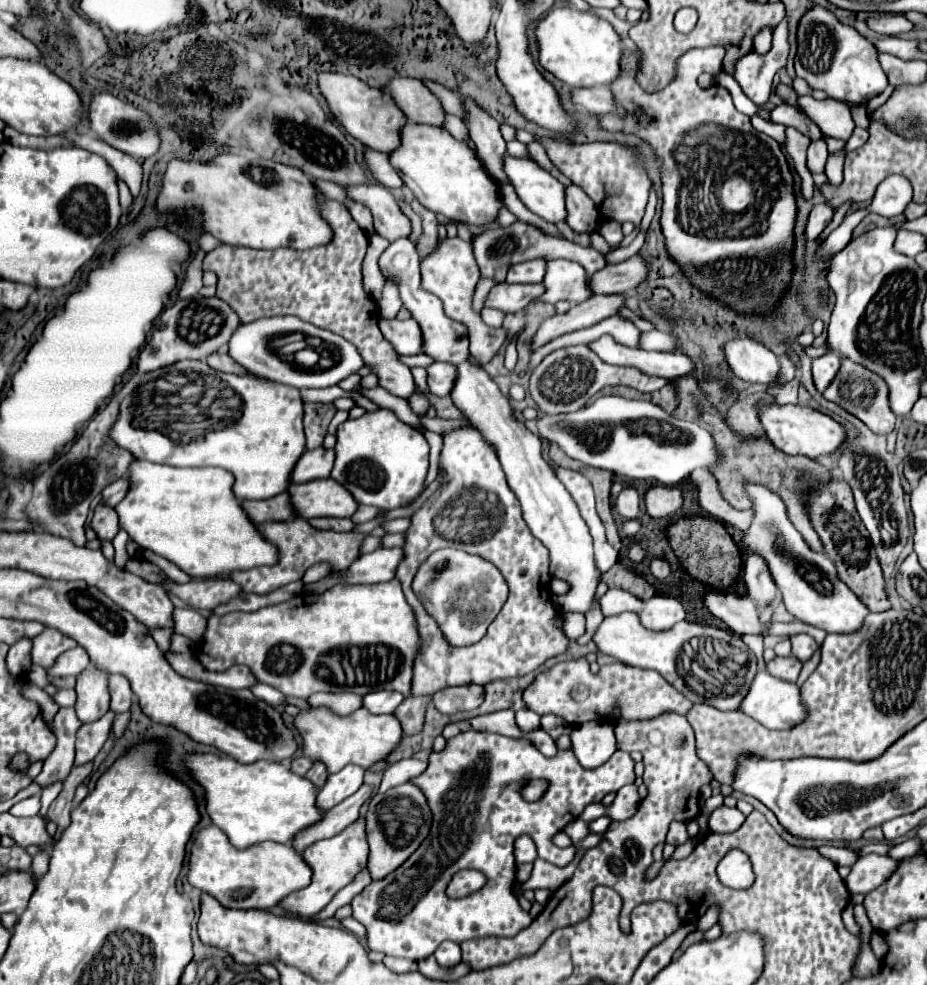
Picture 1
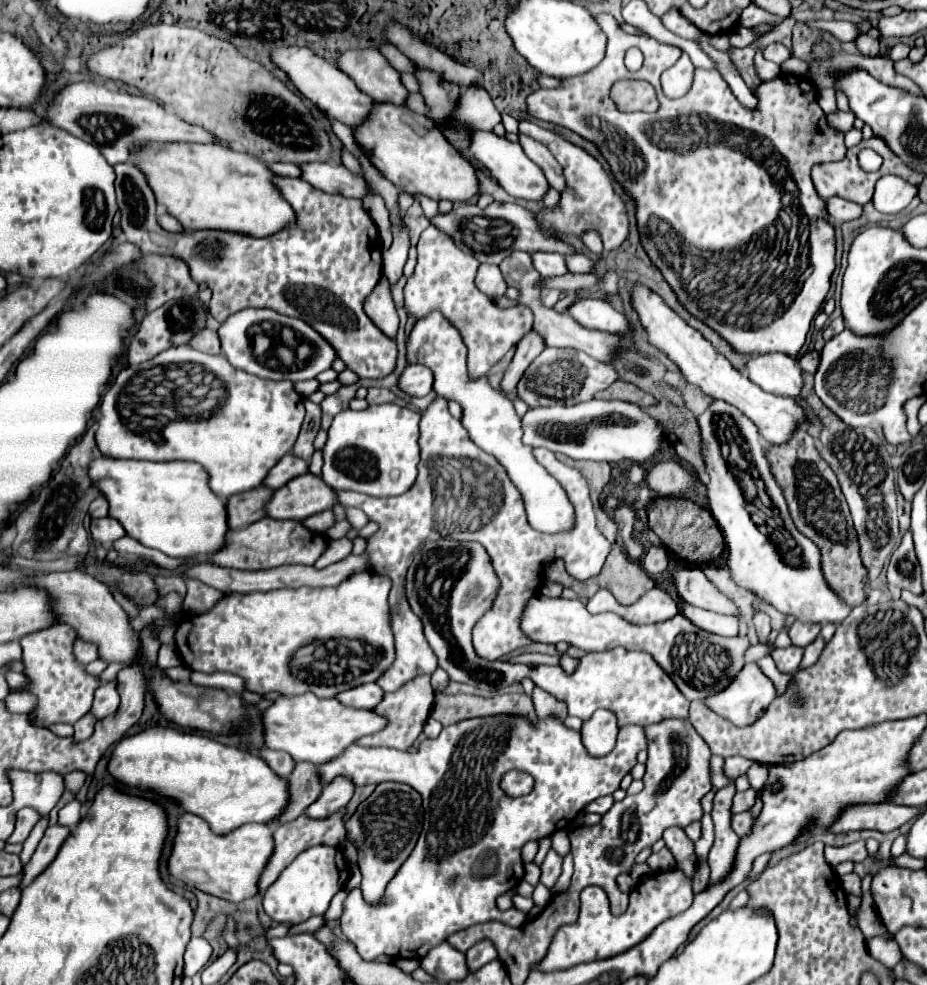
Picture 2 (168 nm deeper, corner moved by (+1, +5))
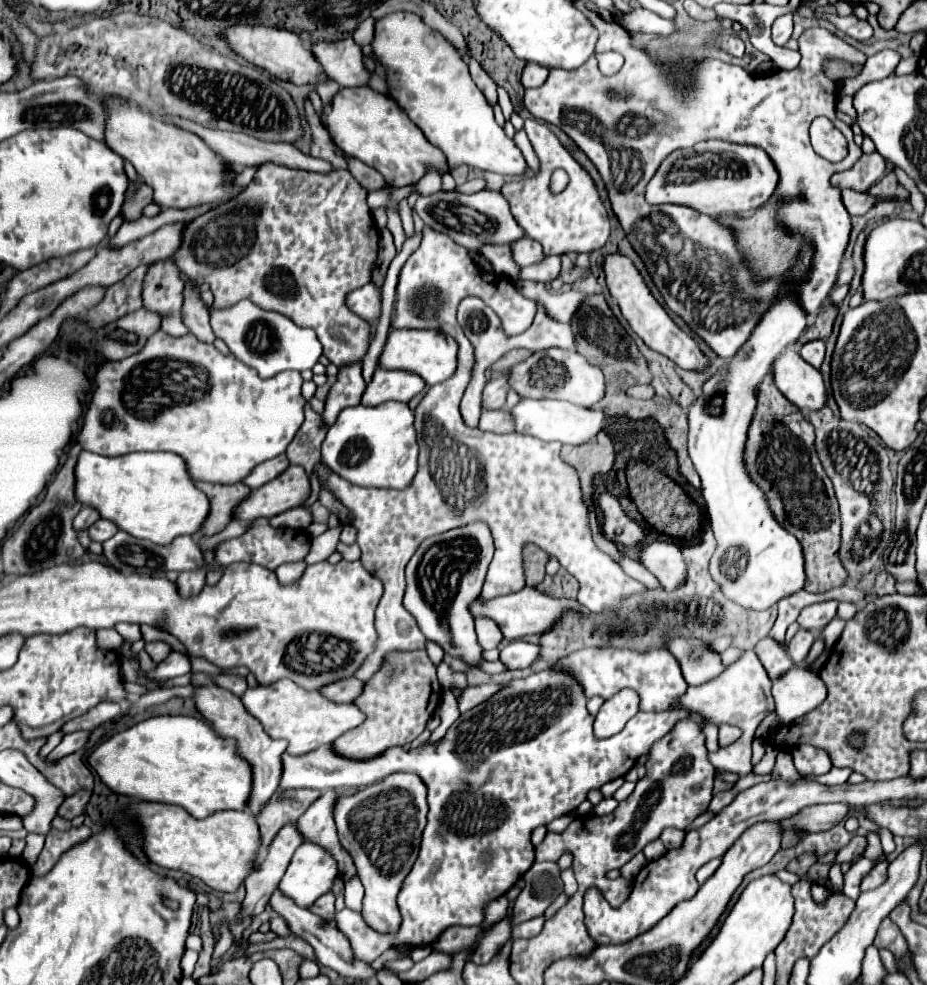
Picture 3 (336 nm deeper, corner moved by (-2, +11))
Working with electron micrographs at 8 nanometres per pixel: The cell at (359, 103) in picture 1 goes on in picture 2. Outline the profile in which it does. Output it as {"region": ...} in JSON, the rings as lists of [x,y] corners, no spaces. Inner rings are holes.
{"region":[[[296,46],[276,48],[272,50],[272,60],[278,64],[278,68],[282,68],[290,76],[294,86],[314,106],[318,106],[328,118],[334,118],[350,128],[358,128],[364,122],[364,118],[368,118],[372,108],[376,106],[376,102],[368,94],[356,88],[356,84],[352,82],[352,78],[348,78],[348,74],[344,74],[340,68],[326,62],[324,58],[312,54],[312,50],[308,48],[296,48]]]}

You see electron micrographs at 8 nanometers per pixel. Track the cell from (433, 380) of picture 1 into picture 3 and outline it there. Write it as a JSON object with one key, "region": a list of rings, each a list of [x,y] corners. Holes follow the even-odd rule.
{"region":[[[377,368],[373,374],[373,380],[367,384],[367,388],[363,392],[361,404],[379,406],[389,400],[409,402],[423,388],[425,388],[425,384],[423,384],[423,380],[419,380],[419,376],[413,376],[409,372],[399,372],[399,370]]]}

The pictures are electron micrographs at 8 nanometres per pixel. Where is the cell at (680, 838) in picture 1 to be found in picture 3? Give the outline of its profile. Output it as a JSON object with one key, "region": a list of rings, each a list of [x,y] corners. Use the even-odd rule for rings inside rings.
{"region":[[[667,828],[667,830],[663,830],[663,834],[661,834],[659,838],[661,838],[661,842],[665,844],[665,848],[667,848],[667,850],[671,850],[671,848],[679,848],[679,844],[683,842],[683,836],[685,836],[685,832],[683,832],[683,830]]]}

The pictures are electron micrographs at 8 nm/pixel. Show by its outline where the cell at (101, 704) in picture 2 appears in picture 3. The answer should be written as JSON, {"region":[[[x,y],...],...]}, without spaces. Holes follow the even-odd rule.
{"region":[[[103,702],[103,704],[97,704],[95,708],[91,708],[91,712],[87,712],[85,716],[79,716],[79,718],[75,718],[75,720],[69,720],[69,722],[61,728],[61,732],[63,732],[63,734],[71,734],[71,732],[75,732],[75,730],[87,730],[87,732],[91,732],[91,730],[95,730],[97,726],[101,726],[101,724],[117,718],[119,714],[121,714],[121,706],[119,706],[119,704]]]}

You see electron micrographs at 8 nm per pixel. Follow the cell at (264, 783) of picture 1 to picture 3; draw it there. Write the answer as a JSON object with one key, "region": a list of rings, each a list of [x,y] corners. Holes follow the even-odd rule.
{"region":[[[153,716],[135,726],[121,728],[89,752],[87,764],[113,792],[137,800],[181,806],[193,818],[203,818],[217,810],[241,810],[251,790],[251,768],[235,756],[235,742],[223,740],[209,724],[193,716]]]}

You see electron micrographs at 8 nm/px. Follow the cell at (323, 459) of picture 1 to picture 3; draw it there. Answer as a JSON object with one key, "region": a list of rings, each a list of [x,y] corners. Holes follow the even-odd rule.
{"region":[[[285,454],[275,456],[275,458],[271,458],[271,460],[259,464],[255,470],[251,470],[251,474],[249,474],[247,478],[243,478],[243,484],[249,486],[251,490],[255,490],[255,488],[271,482],[273,478],[277,478],[287,466],[289,466],[289,464],[287,464],[287,456],[285,456]]]}

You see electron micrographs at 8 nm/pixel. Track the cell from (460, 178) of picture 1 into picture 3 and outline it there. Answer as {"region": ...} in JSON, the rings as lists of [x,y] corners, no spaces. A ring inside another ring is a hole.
{"region":[[[367,86],[341,88],[331,98],[331,102],[323,106],[319,120],[327,128],[335,146],[381,172],[383,178],[395,188],[419,182],[423,178],[425,164],[445,164],[443,154],[433,144],[427,144],[427,138],[411,120],[407,120],[407,114],[397,108],[389,96],[379,94]]]}

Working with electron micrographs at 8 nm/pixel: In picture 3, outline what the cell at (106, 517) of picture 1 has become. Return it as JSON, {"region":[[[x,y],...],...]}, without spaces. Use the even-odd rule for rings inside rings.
{"region":[[[97,520],[89,530],[89,538],[93,540],[93,542],[105,542],[105,540],[109,540],[115,532],[117,532],[117,528],[107,520]]]}

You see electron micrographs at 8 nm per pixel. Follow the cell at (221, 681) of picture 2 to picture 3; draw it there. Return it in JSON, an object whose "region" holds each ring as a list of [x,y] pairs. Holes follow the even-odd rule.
{"region":[[[171,652],[163,662],[157,664],[155,670],[151,672],[145,672],[145,670],[139,670],[141,676],[145,678],[151,678],[151,680],[167,680],[167,678],[175,678],[175,676],[183,676],[191,672],[191,664],[187,660],[187,656],[179,654],[179,652]]]}

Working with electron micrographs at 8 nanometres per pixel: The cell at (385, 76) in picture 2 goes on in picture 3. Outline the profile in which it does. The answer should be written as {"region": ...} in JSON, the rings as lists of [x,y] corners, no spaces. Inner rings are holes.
{"region":[[[351,38],[313,44],[311,52],[325,70],[325,74],[331,80],[339,82],[343,88],[355,88],[367,84],[369,72],[363,66],[361,48]]]}

